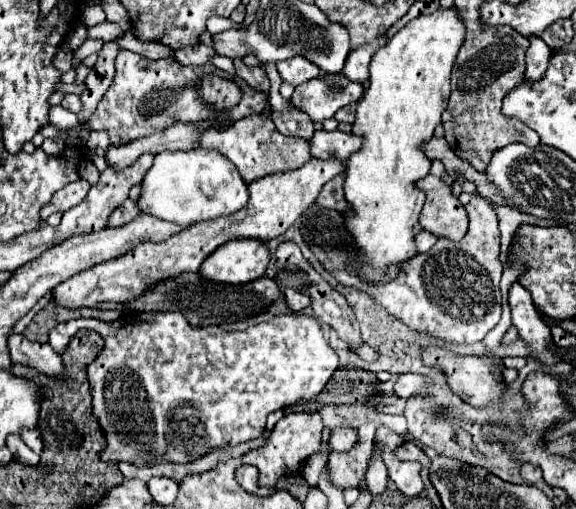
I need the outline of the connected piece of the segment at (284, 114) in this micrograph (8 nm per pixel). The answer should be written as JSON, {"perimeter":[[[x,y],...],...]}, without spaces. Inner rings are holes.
{"perimeter":[[[269,62],[265,64],[267,68],[267,76],[271,80],[271,92],[269,92],[269,104],[271,104],[271,118],[277,126],[277,130],[281,134],[289,134],[289,136],[301,136],[301,138],[313,138],[315,128],[311,118],[297,110],[289,100],[285,100],[279,94],[279,86],[281,86],[281,76],[277,76],[275,64]]]}

